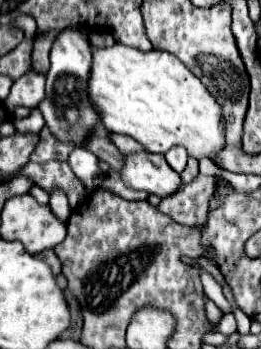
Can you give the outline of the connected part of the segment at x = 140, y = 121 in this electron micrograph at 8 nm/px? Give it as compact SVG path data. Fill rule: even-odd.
M119 43L105 49L93 49L89 95L101 113L103 125L111 133L133 137L149 153L167 153L171 147L183 145L189 157L195 157L197 161L201 157L217 161L219 151L225 147L221 105L171 53L157 49L143 53Z

